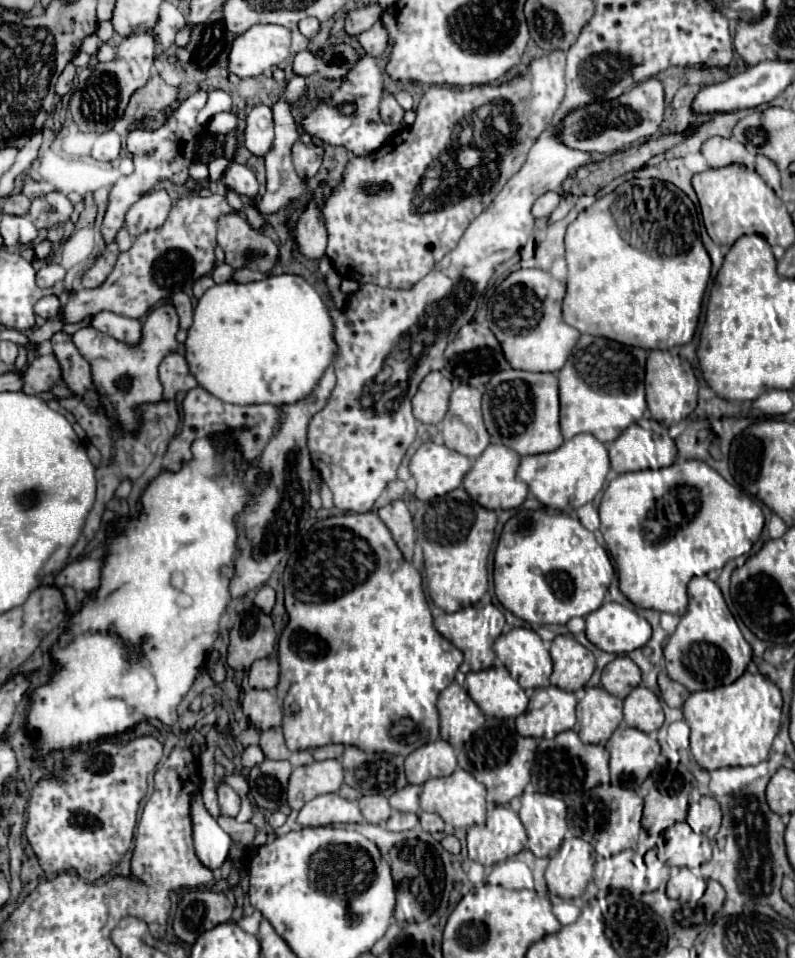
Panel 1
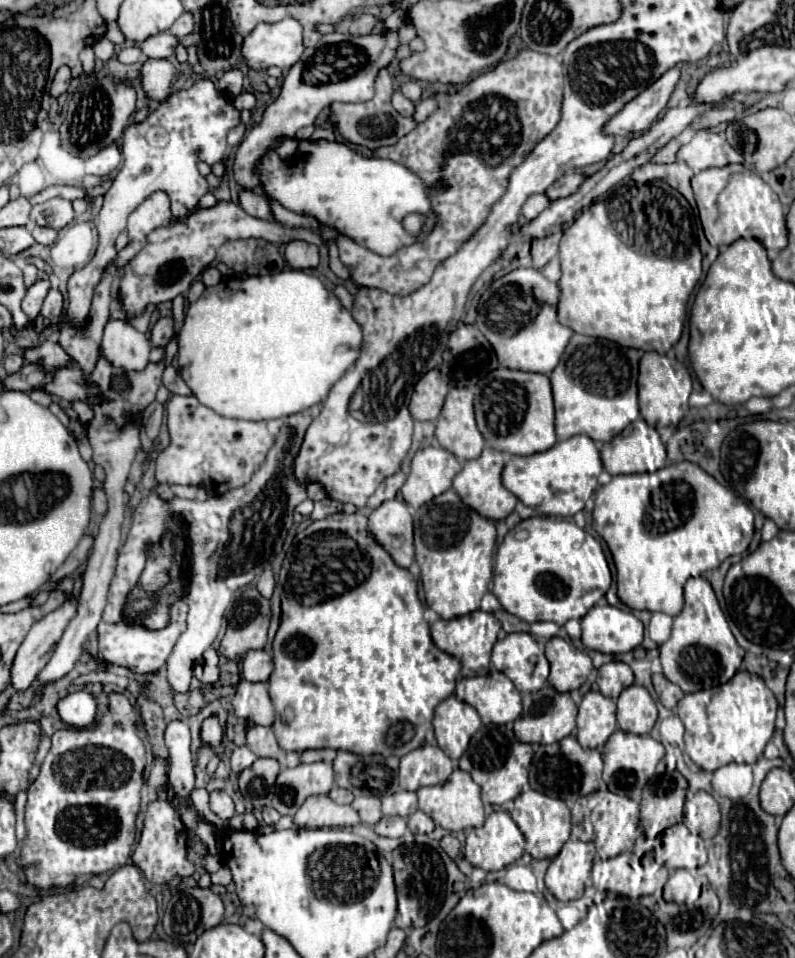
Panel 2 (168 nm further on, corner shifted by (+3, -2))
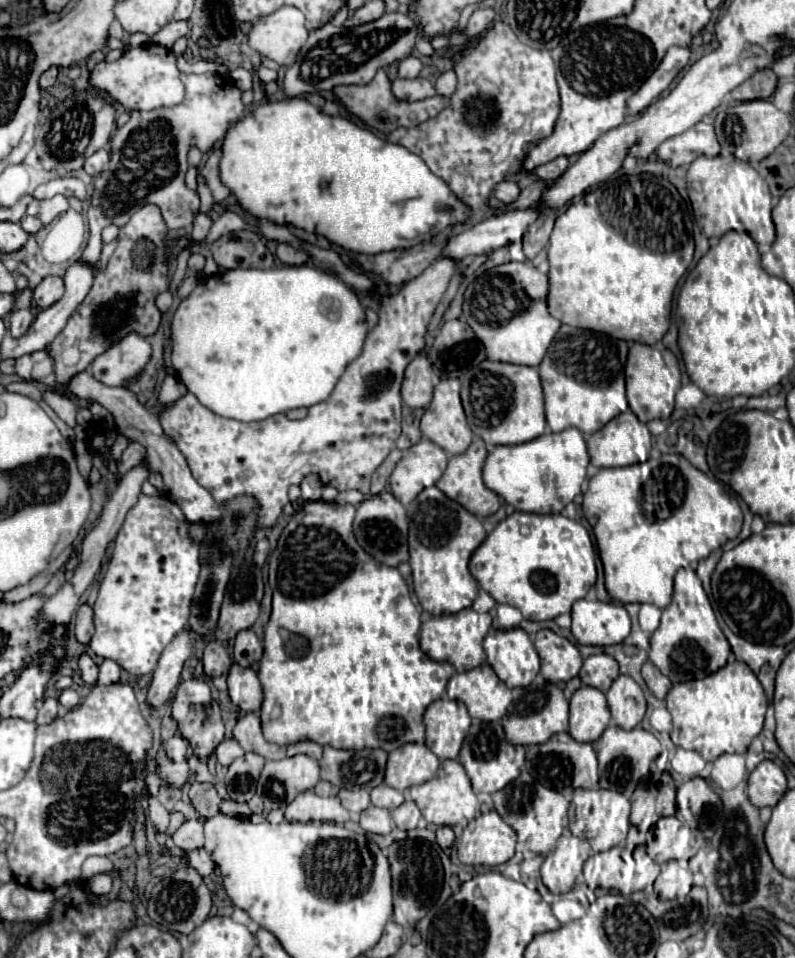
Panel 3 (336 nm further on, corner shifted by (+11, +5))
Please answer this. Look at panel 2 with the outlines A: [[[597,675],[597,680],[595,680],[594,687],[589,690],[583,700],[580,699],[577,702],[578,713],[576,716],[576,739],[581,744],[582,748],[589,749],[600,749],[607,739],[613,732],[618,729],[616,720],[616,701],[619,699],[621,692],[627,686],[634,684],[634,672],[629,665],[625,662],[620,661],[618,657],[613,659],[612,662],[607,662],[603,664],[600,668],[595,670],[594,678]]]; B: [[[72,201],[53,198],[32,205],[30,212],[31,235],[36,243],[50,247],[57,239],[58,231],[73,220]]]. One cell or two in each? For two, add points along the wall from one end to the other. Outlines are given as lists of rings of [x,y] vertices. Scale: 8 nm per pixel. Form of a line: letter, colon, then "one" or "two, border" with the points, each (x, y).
A: two, border (593, 687), (604, 695), (615, 701)
B: two, border (31, 226), (36, 224), (53, 227), (58, 230)

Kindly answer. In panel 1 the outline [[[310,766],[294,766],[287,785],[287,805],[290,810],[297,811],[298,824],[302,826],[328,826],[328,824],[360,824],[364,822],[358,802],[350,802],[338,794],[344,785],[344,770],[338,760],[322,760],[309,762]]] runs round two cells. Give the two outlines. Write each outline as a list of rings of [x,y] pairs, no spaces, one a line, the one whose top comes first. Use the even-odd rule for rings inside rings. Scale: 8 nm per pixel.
[[[338,760],[309,762],[310,766],[294,766],[287,785],[287,805],[290,810],[301,808],[316,796],[338,792],[344,785],[344,770]]]
[[[322,794],[306,802],[297,813],[302,826],[328,826],[328,824],[360,824],[364,822],[358,802],[350,802],[338,794]]]

